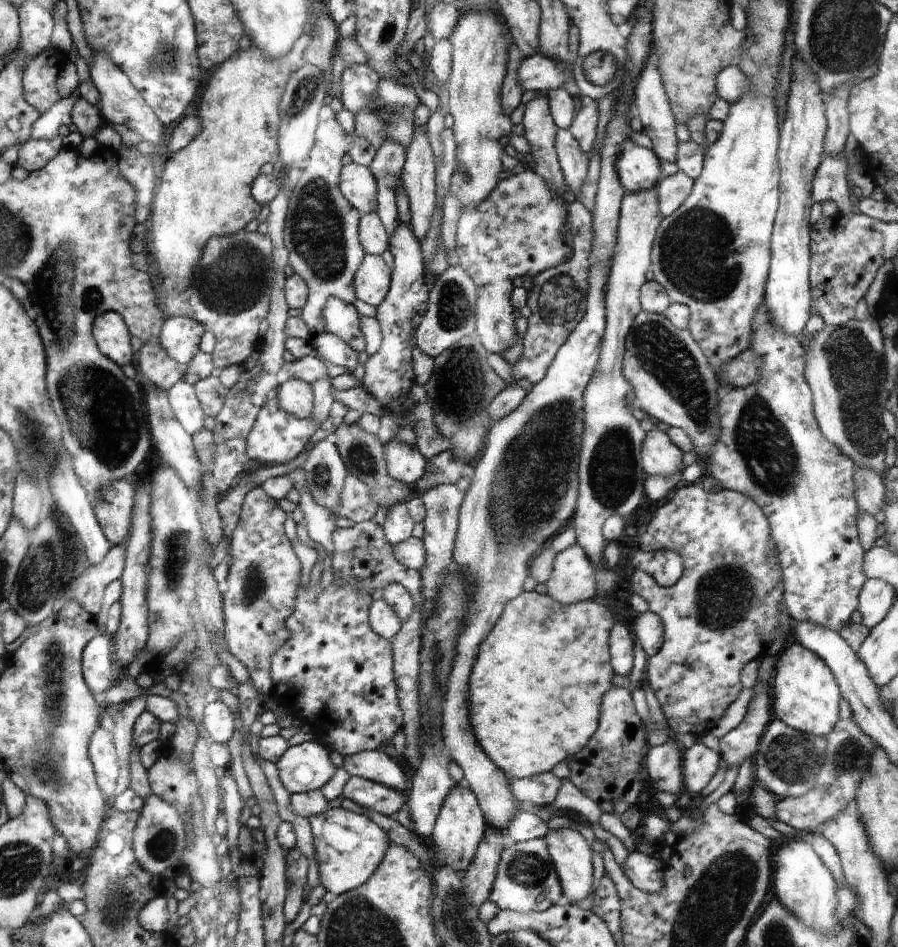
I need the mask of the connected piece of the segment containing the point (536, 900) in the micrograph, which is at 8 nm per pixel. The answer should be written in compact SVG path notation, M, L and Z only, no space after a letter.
M543 838L515 843L501 852L499 870L489 900L500 910L531 913L544 912L558 905L564 893L555 861L548 854L547 842Z

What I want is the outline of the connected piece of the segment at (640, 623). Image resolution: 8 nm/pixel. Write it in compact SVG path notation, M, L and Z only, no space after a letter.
M647 611L638 614L634 620L634 638L638 638L640 646L646 652L646 656L652 657L659 652L666 640L664 622L653 612Z

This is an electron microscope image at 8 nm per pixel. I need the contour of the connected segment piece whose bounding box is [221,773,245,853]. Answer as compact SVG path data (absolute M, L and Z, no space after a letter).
M228 773L225 779L221 780L221 786L225 813L229 821L227 839L229 853L231 853L234 848L238 849L238 844L240 844L240 830L243 828L240 818L244 814L244 797L240 794L240 787L238 782L236 782L236 778L230 773Z

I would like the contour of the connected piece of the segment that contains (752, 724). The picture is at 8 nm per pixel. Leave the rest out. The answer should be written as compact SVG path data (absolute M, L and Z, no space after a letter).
M760 680L754 686L754 694L747 706L747 712L741 723L726 733L723 737L719 738L718 752L722 754L726 760L729 768L739 766L751 758L753 760L756 750L758 749L759 742L763 737L764 731L772 718L772 689L770 682L762 683Z

